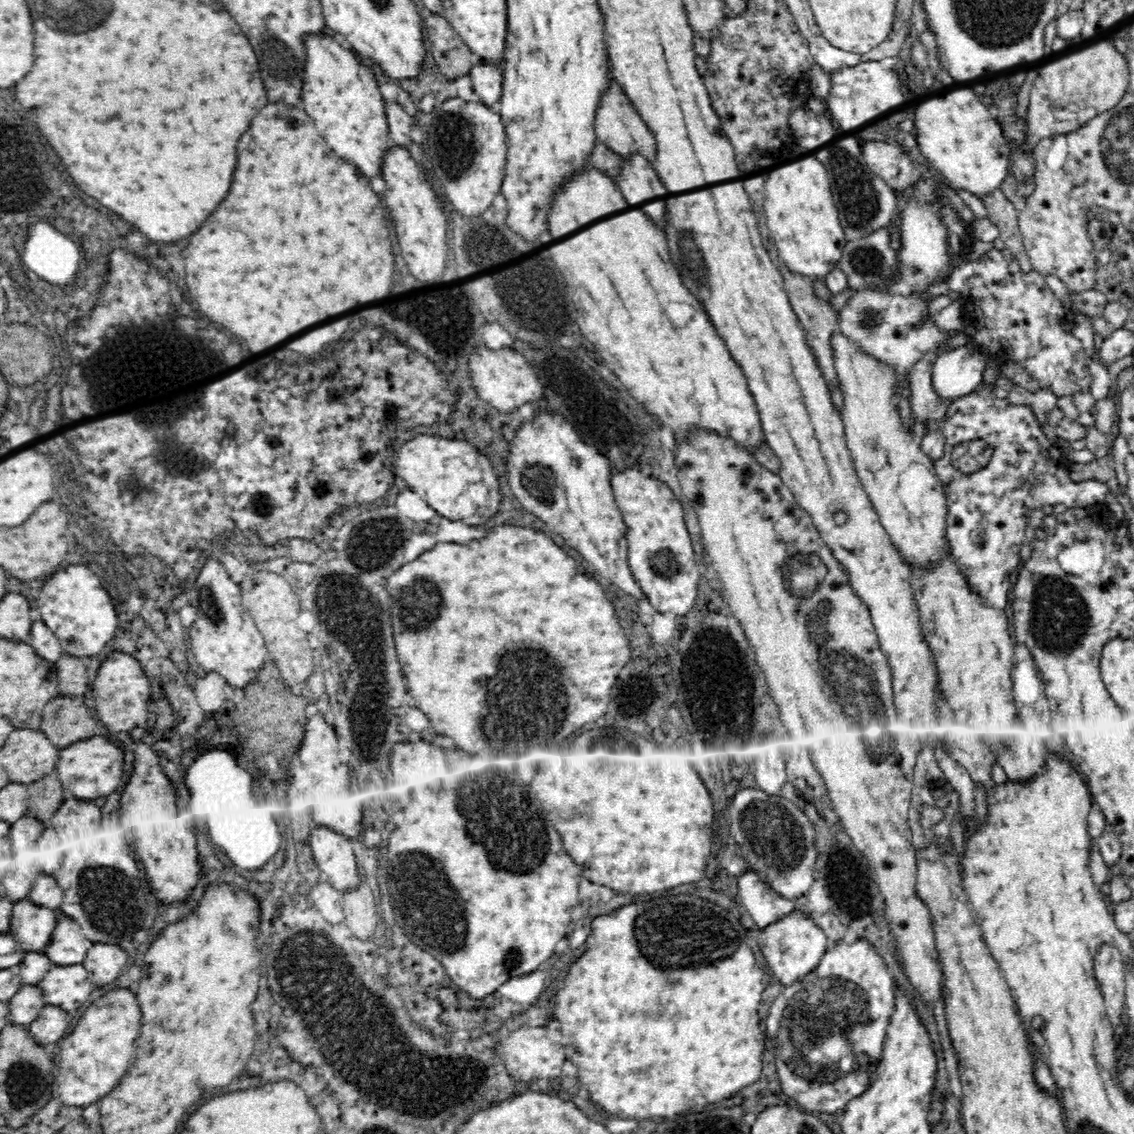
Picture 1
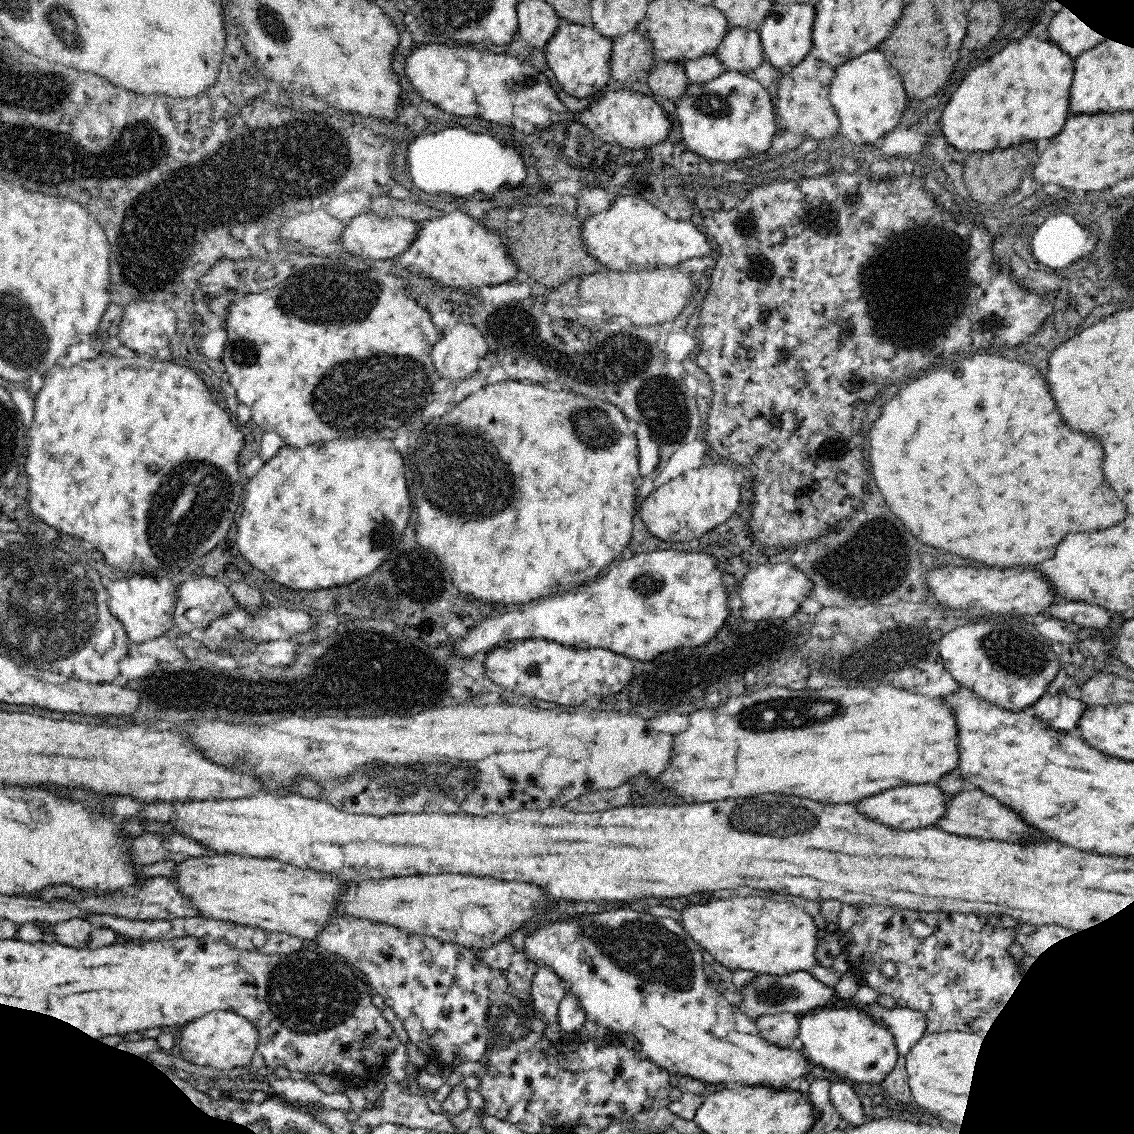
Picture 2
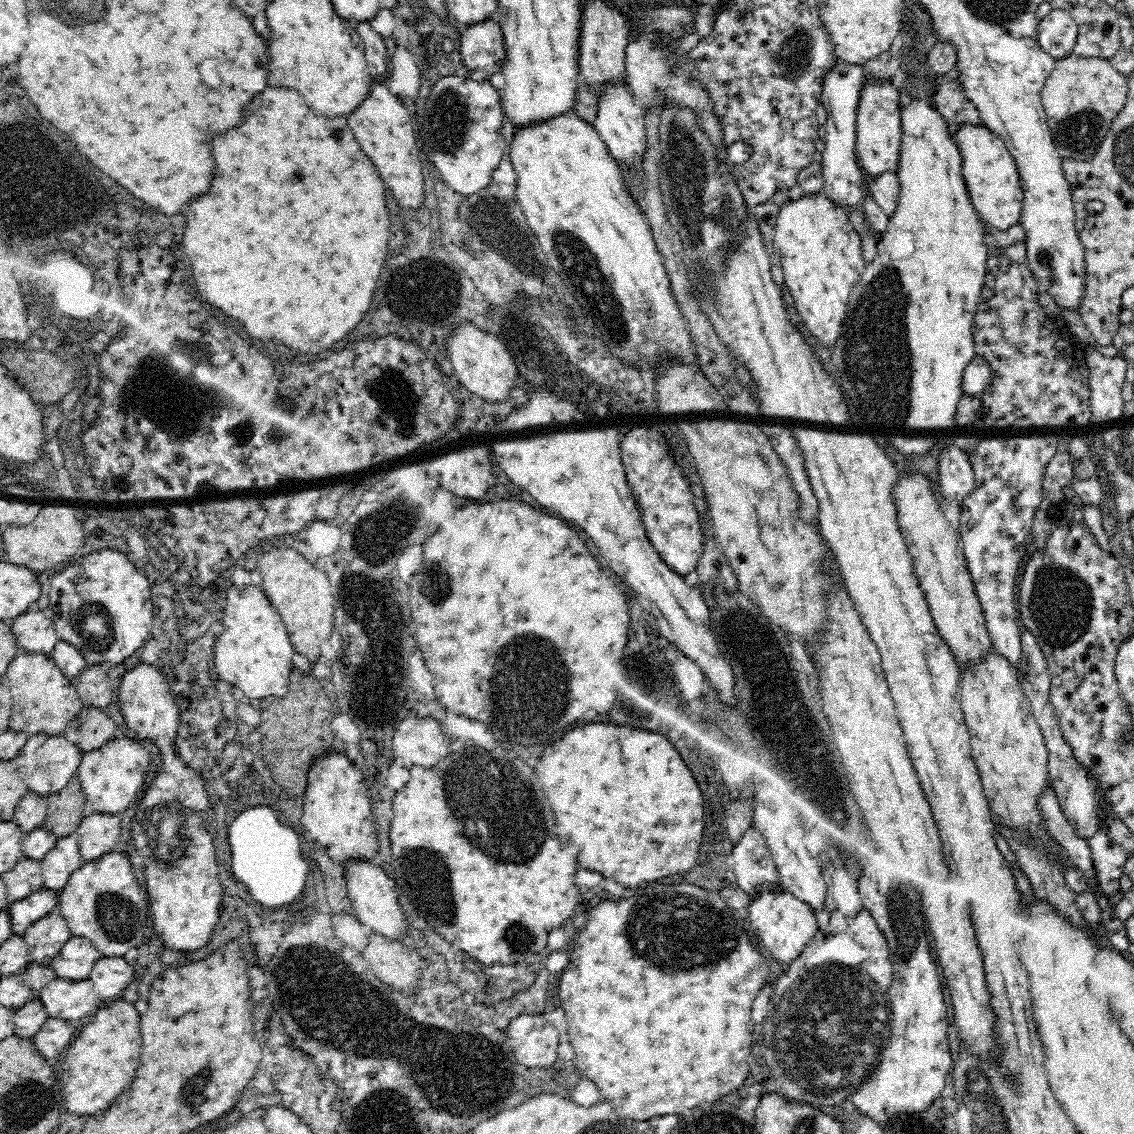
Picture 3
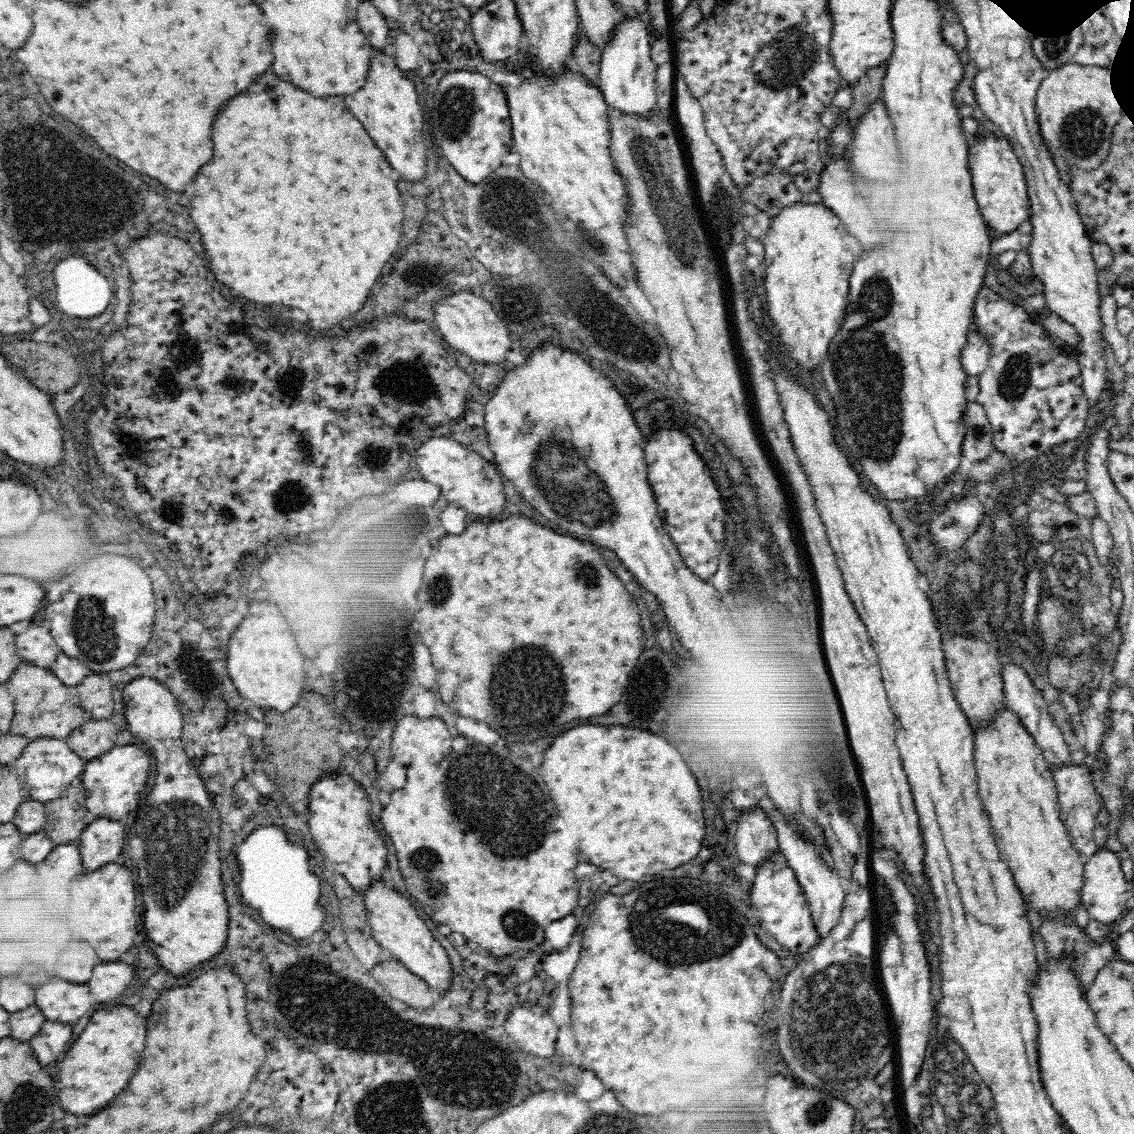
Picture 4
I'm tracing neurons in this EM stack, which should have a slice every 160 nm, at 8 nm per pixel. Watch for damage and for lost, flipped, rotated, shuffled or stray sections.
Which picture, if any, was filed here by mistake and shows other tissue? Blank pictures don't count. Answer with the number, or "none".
none

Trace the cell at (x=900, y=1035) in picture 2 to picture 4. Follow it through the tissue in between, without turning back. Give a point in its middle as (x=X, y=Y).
(x=836, y=184)

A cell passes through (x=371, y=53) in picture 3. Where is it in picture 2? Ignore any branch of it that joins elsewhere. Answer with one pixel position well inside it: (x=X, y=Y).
(x=1088, y=616)

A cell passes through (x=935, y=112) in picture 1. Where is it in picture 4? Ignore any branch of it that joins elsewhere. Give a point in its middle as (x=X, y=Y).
(x=1000, y=181)

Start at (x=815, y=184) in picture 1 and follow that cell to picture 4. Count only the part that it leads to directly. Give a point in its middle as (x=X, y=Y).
(x=810, y=254)

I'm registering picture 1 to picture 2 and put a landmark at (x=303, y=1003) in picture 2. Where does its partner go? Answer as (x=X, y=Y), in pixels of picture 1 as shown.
(x=1069, y=617)

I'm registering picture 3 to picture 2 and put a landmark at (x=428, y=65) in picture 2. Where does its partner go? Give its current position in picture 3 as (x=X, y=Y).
(x=177, y=908)

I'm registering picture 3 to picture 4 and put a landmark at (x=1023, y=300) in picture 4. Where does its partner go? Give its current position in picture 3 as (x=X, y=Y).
(x=1027, y=307)

